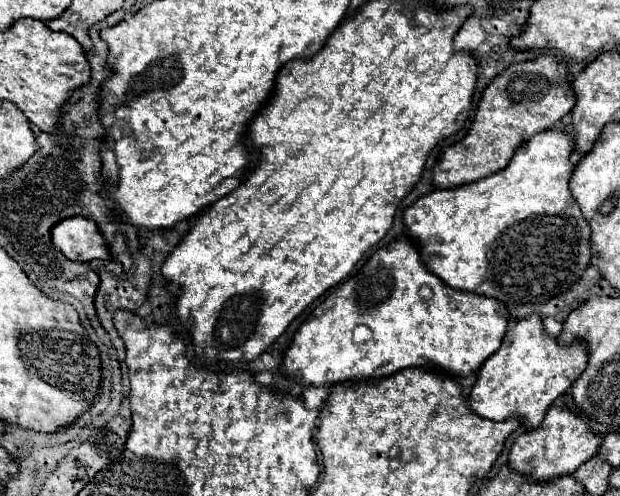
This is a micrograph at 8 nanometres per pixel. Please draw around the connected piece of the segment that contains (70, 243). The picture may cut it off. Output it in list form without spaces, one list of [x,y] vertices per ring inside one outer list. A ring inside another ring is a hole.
[[[68,218],[52,230],[54,244],[70,260],[110,260],[108,244],[90,218]]]

